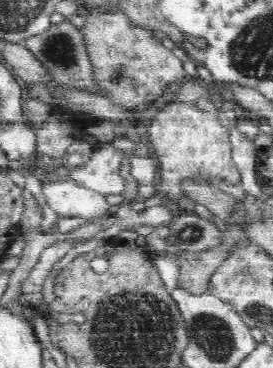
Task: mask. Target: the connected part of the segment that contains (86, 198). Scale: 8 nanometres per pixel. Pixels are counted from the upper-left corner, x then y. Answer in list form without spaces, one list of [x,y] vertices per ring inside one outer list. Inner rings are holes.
[[[51,179],[42,184],[43,197],[59,217],[101,219],[114,210],[103,194],[80,186],[71,179]]]

